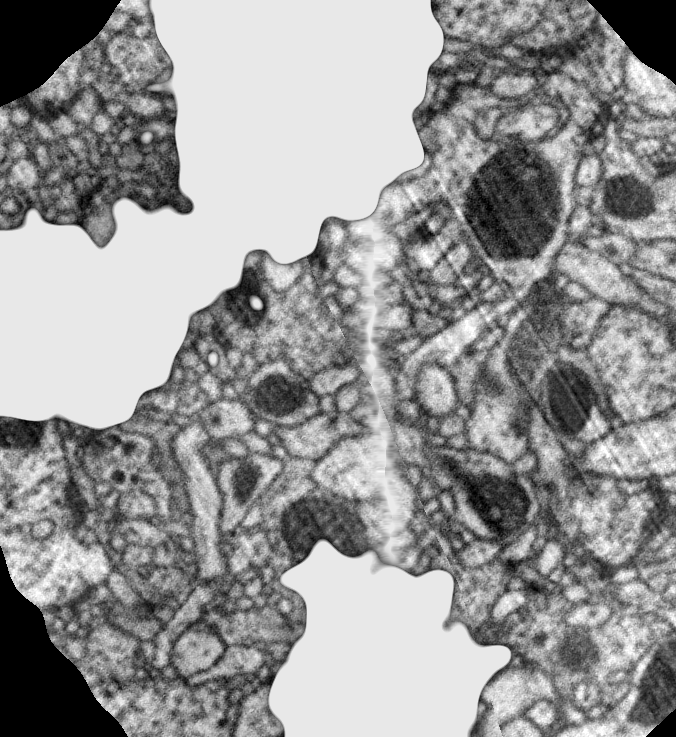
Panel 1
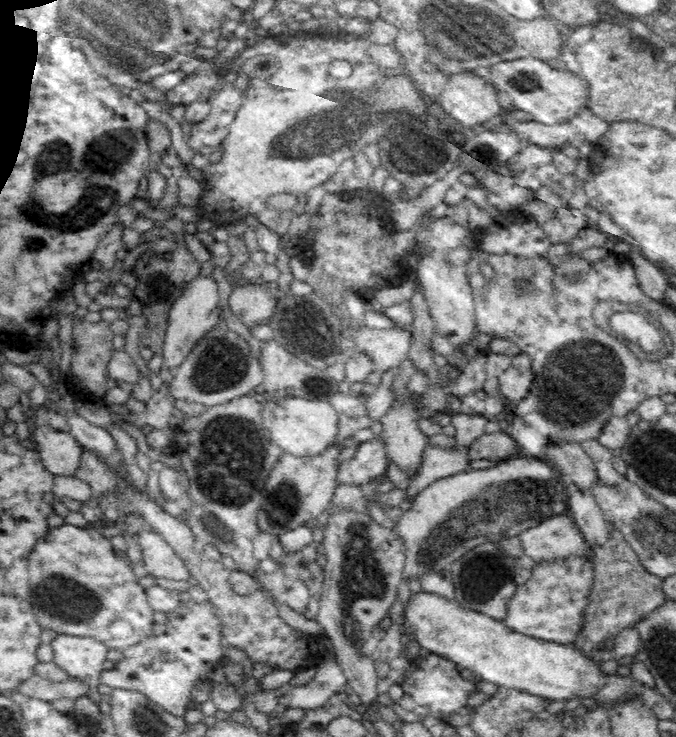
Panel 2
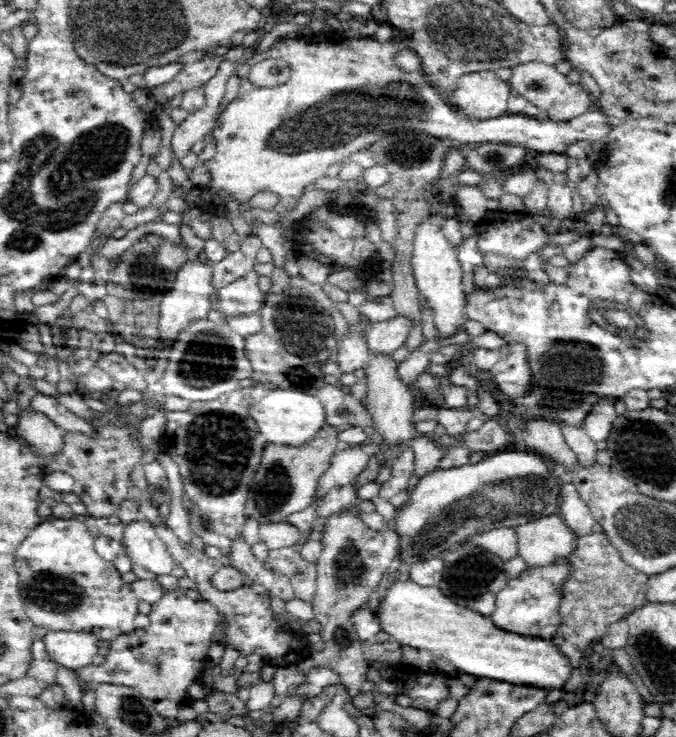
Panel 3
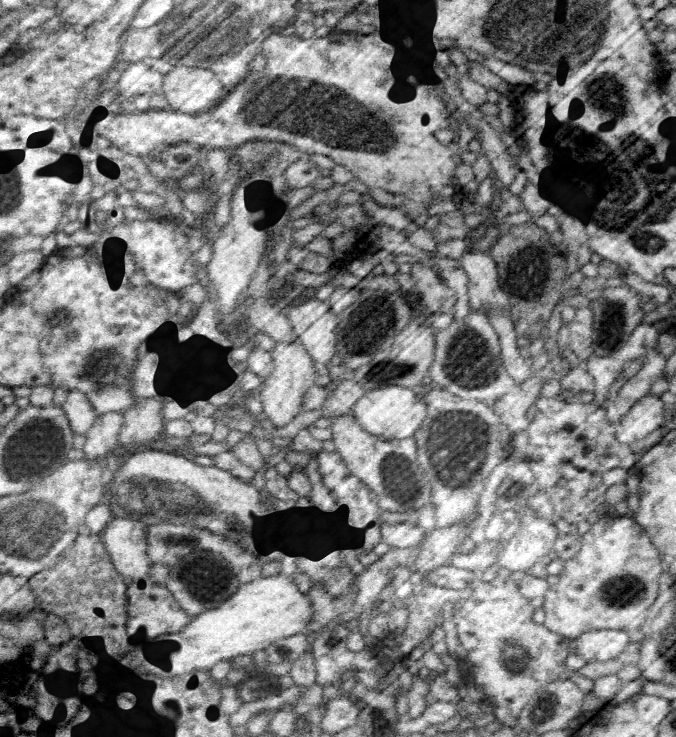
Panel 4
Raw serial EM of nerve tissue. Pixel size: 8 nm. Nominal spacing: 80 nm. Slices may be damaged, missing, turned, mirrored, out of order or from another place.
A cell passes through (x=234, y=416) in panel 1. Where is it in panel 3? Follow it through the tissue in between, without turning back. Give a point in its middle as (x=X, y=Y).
(x=243, y=296)

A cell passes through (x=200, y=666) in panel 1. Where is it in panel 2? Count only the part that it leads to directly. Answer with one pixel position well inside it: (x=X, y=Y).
(x=61, y=454)

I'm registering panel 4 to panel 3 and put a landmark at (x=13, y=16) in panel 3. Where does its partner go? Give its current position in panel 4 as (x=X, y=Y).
(x=662, y=16)

